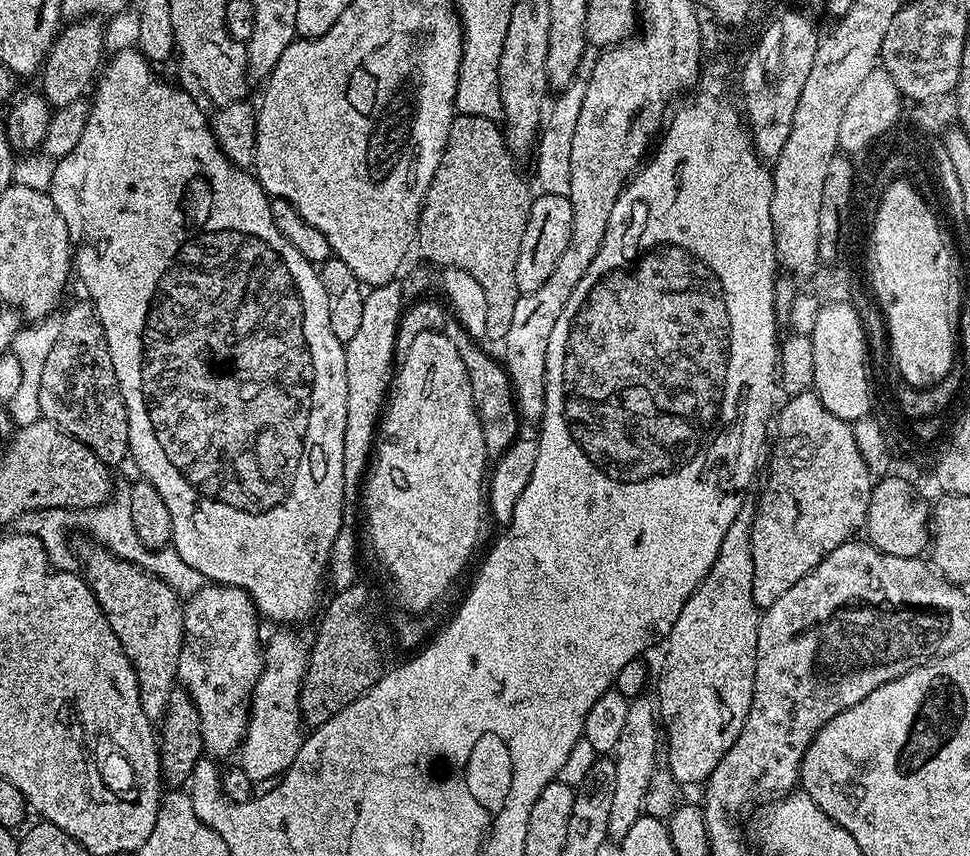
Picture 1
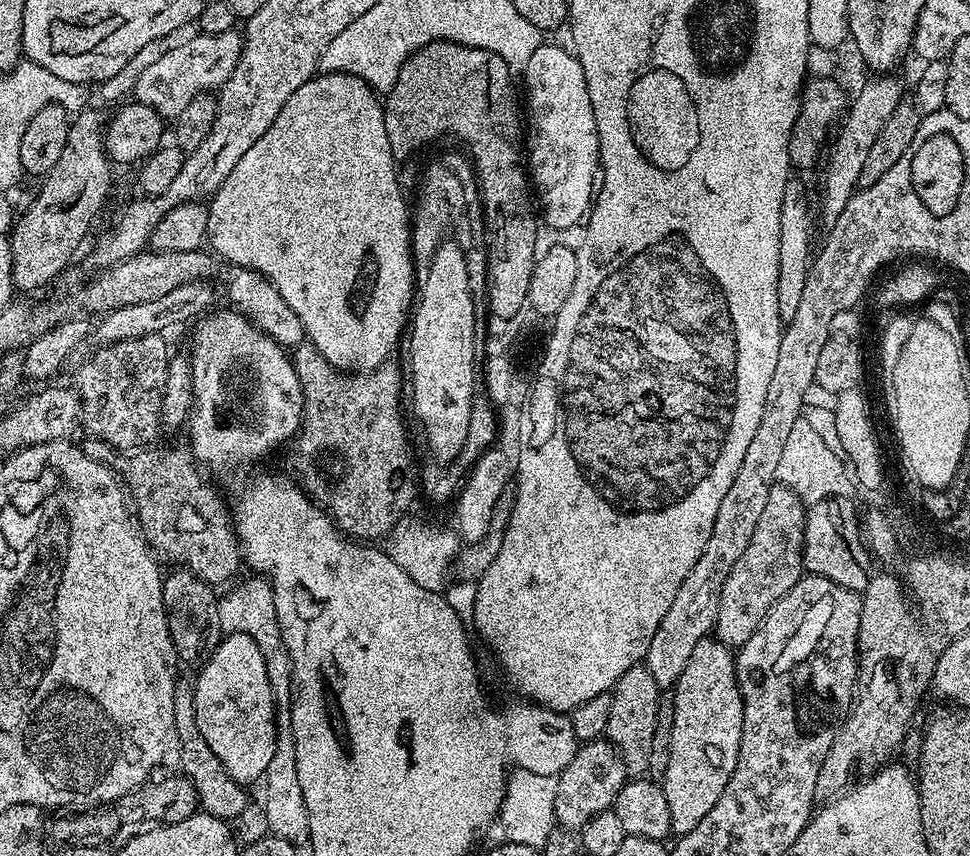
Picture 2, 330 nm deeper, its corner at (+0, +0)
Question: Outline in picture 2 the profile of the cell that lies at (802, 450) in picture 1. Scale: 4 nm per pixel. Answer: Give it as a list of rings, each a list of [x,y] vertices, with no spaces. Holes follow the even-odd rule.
[[[773,484],[770,498],[766,498],[766,510],[762,510],[762,518],[758,518],[754,534],[750,534],[750,543],[742,558],[734,562],[734,570],[730,570],[726,586],[722,586],[714,632],[729,648],[736,650],[745,644],[760,629],[771,608],[805,575],[805,519],[806,504],[799,494],[785,484]]]

